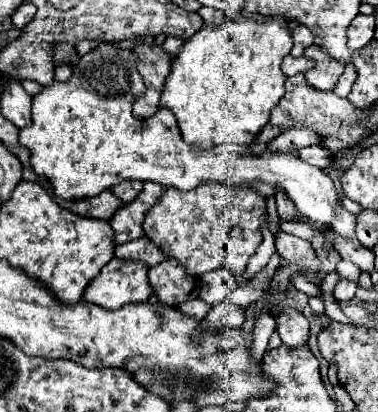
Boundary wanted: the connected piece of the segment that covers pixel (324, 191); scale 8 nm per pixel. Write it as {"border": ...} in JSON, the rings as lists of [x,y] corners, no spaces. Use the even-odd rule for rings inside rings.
{"border":[[[102,44],[96,52],[90,52],[80,58],[68,82],[54,82],[52,86],[46,86],[40,94],[32,98],[32,124],[22,128],[18,138],[20,138],[20,144],[28,148],[30,152],[32,170],[36,170],[38,176],[46,178],[52,184],[54,196],[62,200],[92,198],[100,194],[102,190],[110,190],[122,180],[156,182],[156,184],[172,186],[182,192],[194,190],[196,186],[206,182],[224,182],[230,186],[238,186],[238,184],[248,184],[258,180],[258,182],[270,184],[272,188],[286,190],[288,198],[296,204],[296,210],[310,222],[330,226],[344,238],[356,238],[356,232],[354,232],[356,216],[350,214],[342,206],[336,194],[334,182],[324,170],[318,170],[306,164],[304,160],[300,160],[298,150],[290,150],[290,152],[264,150],[260,154],[254,154],[250,148],[238,146],[238,144],[220,144],[208,150],[190,146],[182,140],[176,118],[170,110],[160,108],[148,120],[138,120],[132,116],[132,100],[136,94],[142,94],[142,90],[144,90],[144,84],[140,74],[136,72],[136,54],[128,48],[114,50],[110,44]]]}

